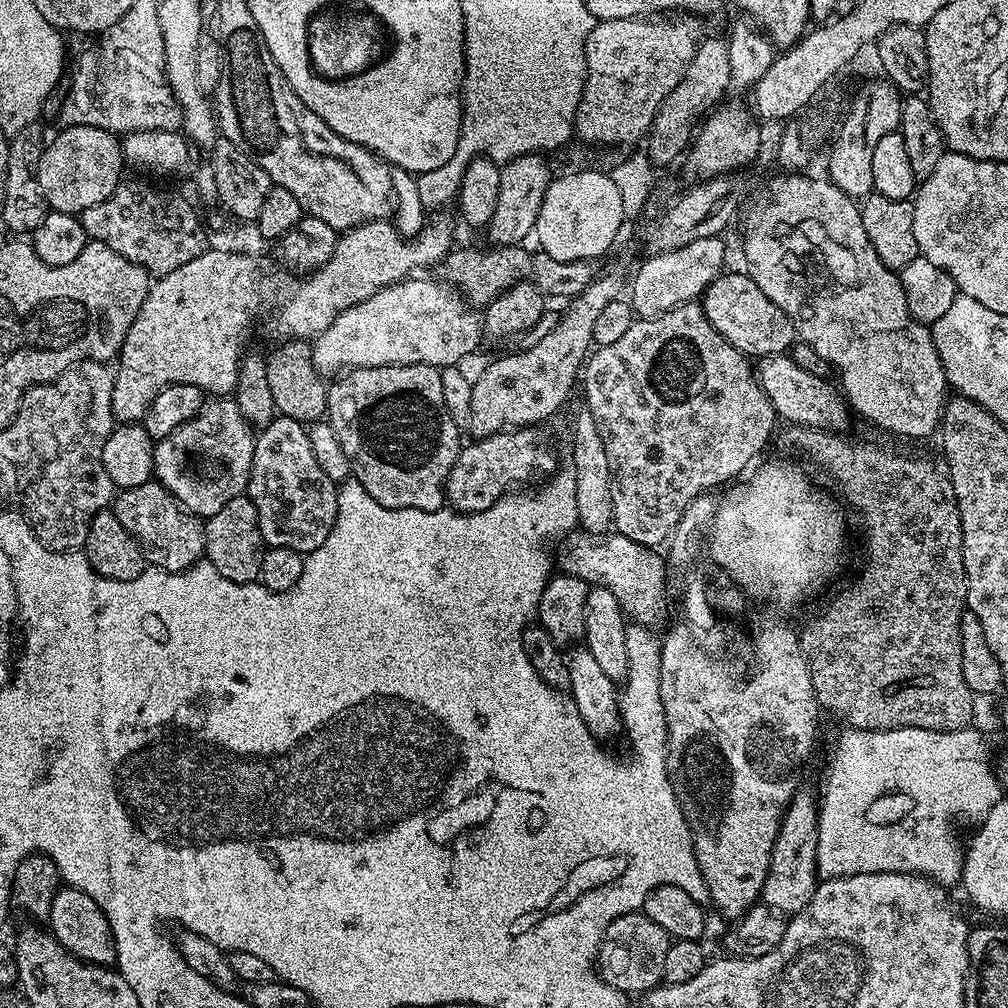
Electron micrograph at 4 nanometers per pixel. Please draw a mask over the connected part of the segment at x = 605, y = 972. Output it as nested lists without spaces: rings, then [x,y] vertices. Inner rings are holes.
[[[643,911],[622,914],[614,918],[614,922],[610,922],[604,941],[600,943],[598,975],[607,984],[625,994],[646,993],[664,979],[669,943],[670,937],[666,930],[662,930],[662,926],[658,926],[658,922],[644,915]]]

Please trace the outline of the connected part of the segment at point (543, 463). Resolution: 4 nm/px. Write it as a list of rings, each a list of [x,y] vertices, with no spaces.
[[[535,427],[518,428],[510,432],[499,432],[490,438],[473,439],[472,444],[465,443],[444,483],[444,495],[447,503],[455,511],[481,512],[490,510],[513,486],[520,486],[523,480],[531,476],[540,476],[543,472],[555,473],[558,465],[552,457],[552,448],[539,436]]]

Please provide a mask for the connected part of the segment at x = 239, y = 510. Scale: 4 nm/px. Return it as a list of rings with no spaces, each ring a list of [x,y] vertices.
[[[246,494],[230,498],[218,514],[204,520],[204,556],[222,574],[235,584],[255,584],[259,581],[262,570],[262,558],[266,545],[258,526],[258,510]]]

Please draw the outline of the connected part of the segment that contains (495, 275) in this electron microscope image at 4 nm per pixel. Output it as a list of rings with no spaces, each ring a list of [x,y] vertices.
[[[499,245],[490,250],[482,252],[458,246],[451,250],[440,264],[440,270],[443,270],[446,276],[445,281],[459,289],[469,305],[479,306],[478,308],[487,306],[497,295],[522,281],[533,283],[539,291],[549,297],[552,295],[571,298],[586,290],[586,286],[590,286],[590,282],[598,275],[597,265],[591,260],[558,262],[543,250],[529,253],[521,245]]]

